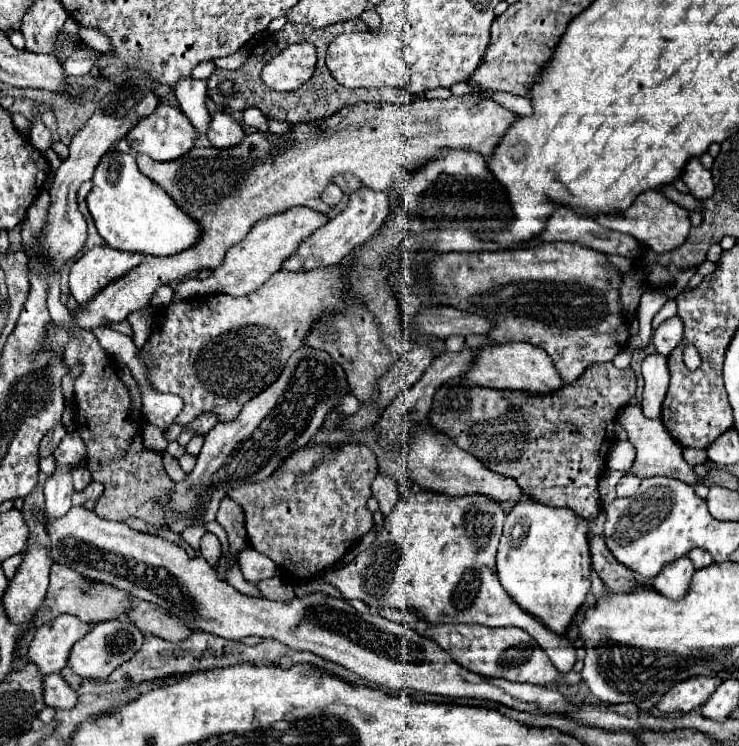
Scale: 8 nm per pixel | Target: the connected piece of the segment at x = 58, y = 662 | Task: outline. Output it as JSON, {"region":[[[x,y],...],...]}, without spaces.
{"region":[[[60,614],[54,622],[40,626],[28,648],[30,662],[38,664],[40,672],[52,674],[68,666],[72,646],[92,630],[92,624],[78,620],[74,614]]]}

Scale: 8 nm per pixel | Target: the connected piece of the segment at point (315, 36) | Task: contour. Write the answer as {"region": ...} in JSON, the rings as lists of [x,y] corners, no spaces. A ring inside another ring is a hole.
{"region":[[[344,20],[340,24],[328,26],[324,30],[314,30],[312,26],[300,26],[300,24],[284,24],[284,28],[276,34],[272,34],[268,40],[264,40],[262,44],[258,44],[250,58],[246,60],[246,64],[238,70],[224,70],[224,68],[216,68],[214,74],[208,78],[208,94],[216,104],[228,106],[232,110],[246,110],[246,108],[260,108],[266,116],[280,120],[280,122],[288,122],[288,124],[300,124],[300,122],[312,122],[312,120],[320,120],[320,118],[328,118],[330,114],[334,114],[336,110],[340,110],[342,106],[350,106],[350,104],[358,104],[358,102],[410,102],[412,98],[404,92],[404,90],[396,90],[396,88],[380,88],[380,90],[366,90],[366,88],[358,88],[358,90],[346,90],[342,84],[338,84],[330,70],[326,68],[324,56],[326,56],[326,48],[328,44],[338,36],[338,34],[346,34],[346,32],[360,32],[360,30],[368,30],[366,24],[362,20]],[[310,40],[316,44],[316,52],[318,52],[318,64],[316,64],[316,72],[314,78],[310,78],[304,86],[300,86],[300,90],[294,92],[276,92],[270,90],[268,86],[264,86],[264,82],[260,80],[260,70],[264,66],[264,62],[268,62],[274,54],[278,54],[280,50],[284,50],[288,44],[294,42],[304,42]],[[220,82],[232,82],[234,84],[234,94],[224,96],[218,86]]]}

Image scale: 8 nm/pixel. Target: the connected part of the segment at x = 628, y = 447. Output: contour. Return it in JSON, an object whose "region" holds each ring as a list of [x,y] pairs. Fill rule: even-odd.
{"region":[[[615,440],[608,452],[606,458],[606,466],[608,468],[616,468],[616,470],[628,470],[634,458],[634,450],[632,444],[628,440]]]}

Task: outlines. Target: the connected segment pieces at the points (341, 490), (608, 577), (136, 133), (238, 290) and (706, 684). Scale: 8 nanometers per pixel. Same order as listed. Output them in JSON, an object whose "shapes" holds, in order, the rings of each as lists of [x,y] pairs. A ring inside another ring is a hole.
{"shapes":[[[[346,442],[344,446],[310,446],[294,450],[266,480],[244,484],[240,488],[228,490],[228,498],[234,500],[244,512],[244,524],[248,542],[254,550],[268,556],[280,570],[308,580],[318,574],[318,570],[332,568],[340,562],[348,548],[352,548],[366,532],[372,530],[374,518],[366,506],[370,496],[370,484],[378,474],[378,460],[374,452],[362,442]]],[[[590,536],[590,552],[592,552],[592,566],[604,580],[606,588],[618,592],[618,590],[628,590],[632,584],[642,582],[642,584],[652,584],[646,578],[640,578],[634,570],[622,566],[612,552],[606,548],[604,538]]],[[[160,104],[148,118],[144,118],[144,122],[132,126],[126,134],[126,140],[134,152],[146,154],[160,162],[180,158],[182,154],[186,154],[192,148],[196,138],[198,138],[198,132],[190,124],[190,120],[178,108],[172,108],[168,104]]],[[[296,206],[296,208],[288,208],[286,212],[280,214],[272,214],[268,218],[262,218],[260,222],[256,222],[248,236],[238,242],[236,246],[232,246],[222,262],[222,266],[218,266],[212,276],[205,280],[189,278],[182,281],[176,288],[172,298],[173,303],[178,303],[184,299],[192,297],[207,296],[208,294],[232,294],[232,296],[244,296],[248,292],[254,292],[258,286],[262,286],[272,274],[276,274],[282,264],[296,254],[298,246],[302,242],[306,242],[318,228],[322,228],[330,218],[322,212],[316,212],[312,208],[304,208],[304,206]]],[[[696,676],[688,678],[688,682],[680,682],[680,686],[674,686],[664,694],[664,698],[656,704],[662,712],[690,712],[700,708],[714,690],[722,684],[722,678],[718,676]]]]}

